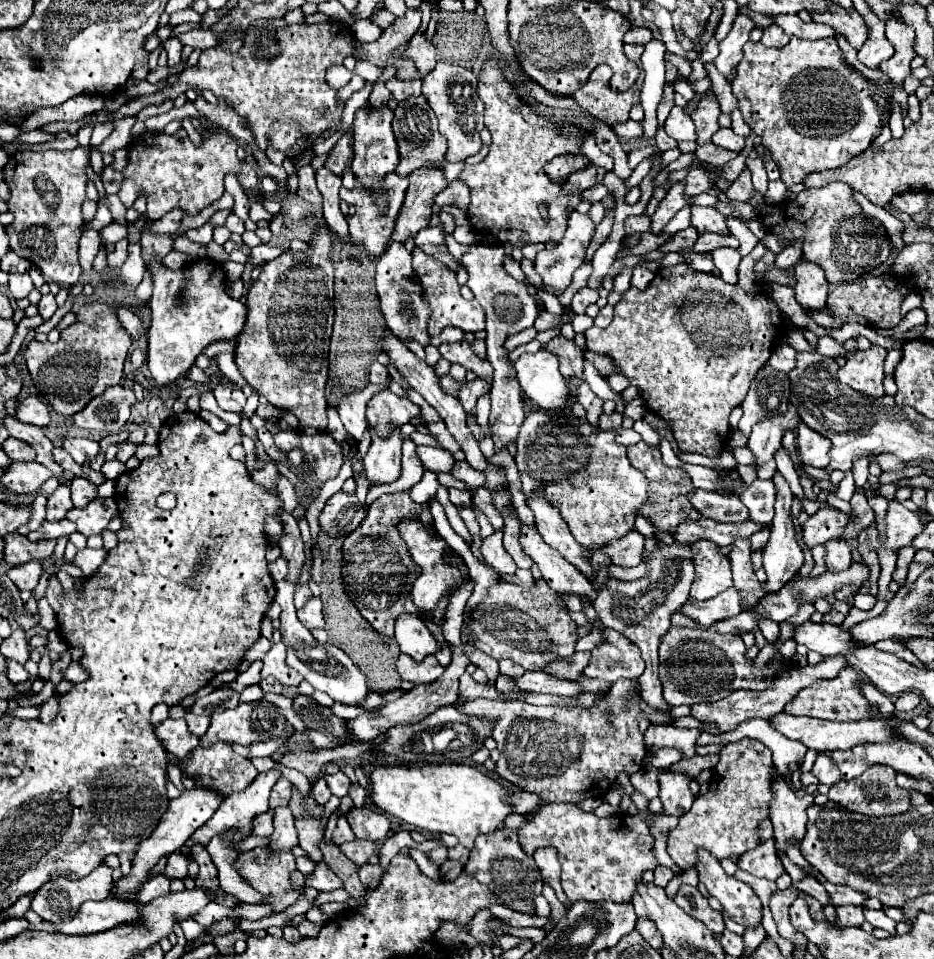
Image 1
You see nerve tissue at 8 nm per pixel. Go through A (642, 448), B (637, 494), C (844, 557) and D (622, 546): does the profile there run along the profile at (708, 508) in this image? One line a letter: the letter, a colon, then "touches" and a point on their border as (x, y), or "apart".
A: touches (691, 504)
B: apart
C: apart
D: apart

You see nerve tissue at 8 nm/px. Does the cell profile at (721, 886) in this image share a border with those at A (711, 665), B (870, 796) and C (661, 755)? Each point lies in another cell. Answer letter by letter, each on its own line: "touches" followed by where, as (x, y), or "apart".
A: apart
B: apart
C: apart

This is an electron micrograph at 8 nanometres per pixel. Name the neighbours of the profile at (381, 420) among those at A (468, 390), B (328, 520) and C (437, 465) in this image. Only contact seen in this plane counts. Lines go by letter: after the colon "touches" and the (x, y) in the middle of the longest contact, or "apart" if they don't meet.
A: apart
B: apart
C: apart

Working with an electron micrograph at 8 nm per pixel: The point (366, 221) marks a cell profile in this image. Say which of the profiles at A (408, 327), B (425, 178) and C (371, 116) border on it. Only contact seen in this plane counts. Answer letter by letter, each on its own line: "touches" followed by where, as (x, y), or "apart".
A: touches (383, 252)
B: touches (399, 210)
C: touches (379, 184)

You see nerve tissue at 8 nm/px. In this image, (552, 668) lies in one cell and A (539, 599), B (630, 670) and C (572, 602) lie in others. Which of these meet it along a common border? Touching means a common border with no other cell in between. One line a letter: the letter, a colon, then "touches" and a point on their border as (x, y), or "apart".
A: touches (557, 657)
B: touches (586, 663)
C: apart

